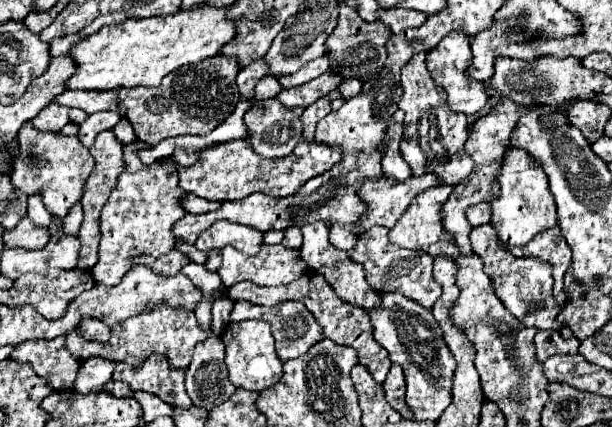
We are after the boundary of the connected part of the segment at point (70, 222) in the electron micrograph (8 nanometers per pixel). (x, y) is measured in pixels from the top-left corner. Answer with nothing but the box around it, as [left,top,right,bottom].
[63,203,83,237]

